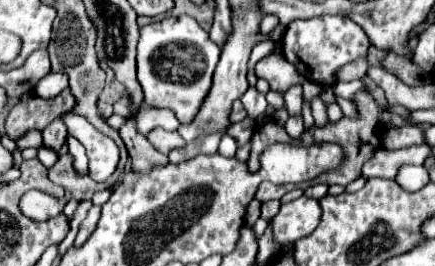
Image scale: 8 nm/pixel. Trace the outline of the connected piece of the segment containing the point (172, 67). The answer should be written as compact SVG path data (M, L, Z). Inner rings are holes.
M169 17L141 27L137 47L137 79L143 87L145 103L151 107L171 109L181 123L191 123L211 89L211 77L219 61L219 53L221 49L209 39L209 33L201 29L193 17Z

